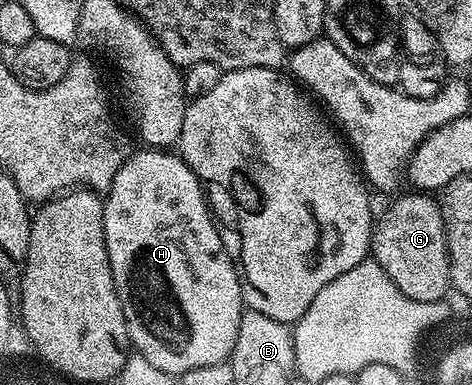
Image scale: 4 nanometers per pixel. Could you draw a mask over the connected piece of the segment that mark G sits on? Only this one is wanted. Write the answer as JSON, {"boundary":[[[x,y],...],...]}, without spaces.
{"boundary":[[[408,191],[402,197],[394,196],[389,206],[376,218],[373,227],[373,240],[371,242],[371,257],[379,267],[407,295],[416,301],[431,303],[441,301],[445,292],[450,292],[451,282],[449,279],[449,252],[447,251],[447,235],[445,234],[445,220],[441,214],[440,204],[433,201],[428,192]]]}

